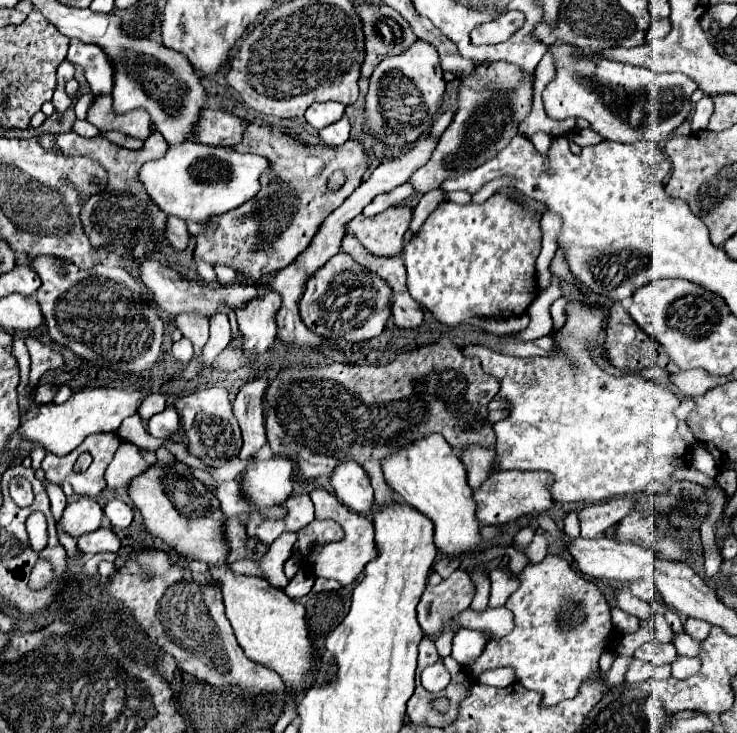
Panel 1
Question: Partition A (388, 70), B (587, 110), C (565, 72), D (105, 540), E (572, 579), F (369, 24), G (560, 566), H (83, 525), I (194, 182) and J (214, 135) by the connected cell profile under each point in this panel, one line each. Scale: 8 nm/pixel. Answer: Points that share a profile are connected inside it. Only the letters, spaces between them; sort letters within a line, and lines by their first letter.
A
B C
D
E G
F
H
I
J

